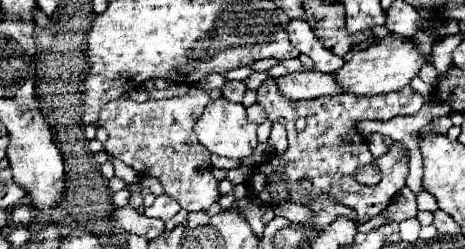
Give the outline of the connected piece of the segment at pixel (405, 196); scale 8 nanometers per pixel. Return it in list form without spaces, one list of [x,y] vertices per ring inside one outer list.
[[[405,186],[399,196],[387,206],[385,212],[377,214],[375,218],[371,218],[371,222],[359,224],[357,230],[359,232],[371,232],[373,228],[387,224],[387,222],[403,222],[405,218],[413,218],[417,216],[417,204],[415,204],[415,194],[409,190],[409,186]]]

